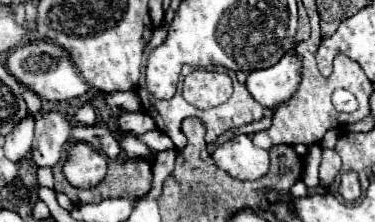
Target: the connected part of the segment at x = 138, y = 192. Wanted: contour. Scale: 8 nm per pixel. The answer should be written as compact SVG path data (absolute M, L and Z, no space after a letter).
M108 159L108 173L94 189L76 189L64 175L54 175L54 189L64 193L74 205L100 203L104 199L142 197L152 185L152 167L146 161L112 161Z

